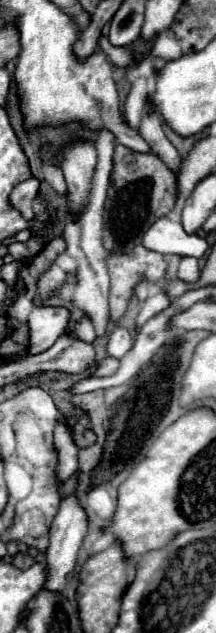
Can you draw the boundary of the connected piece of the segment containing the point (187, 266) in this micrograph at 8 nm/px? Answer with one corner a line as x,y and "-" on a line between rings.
182,258
178,268
178,278
184,282
196,282
200,278
200,268
196,258

